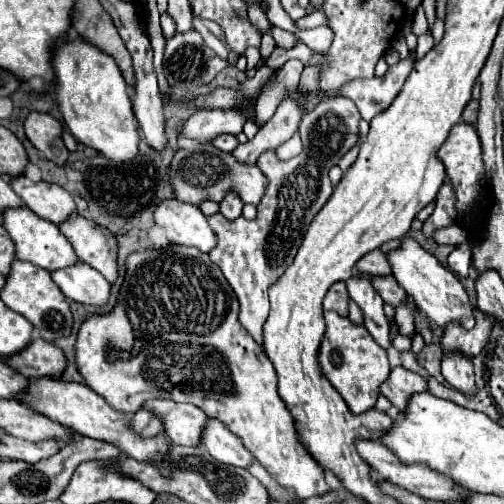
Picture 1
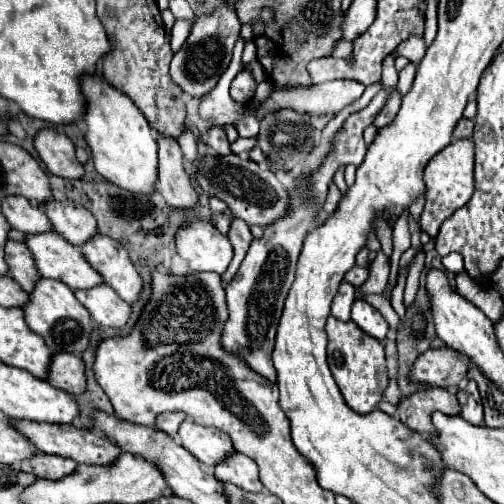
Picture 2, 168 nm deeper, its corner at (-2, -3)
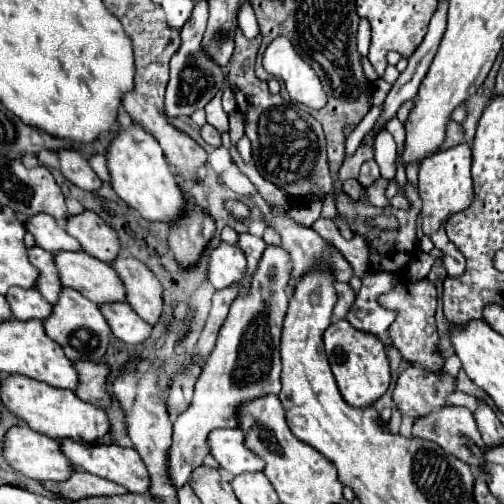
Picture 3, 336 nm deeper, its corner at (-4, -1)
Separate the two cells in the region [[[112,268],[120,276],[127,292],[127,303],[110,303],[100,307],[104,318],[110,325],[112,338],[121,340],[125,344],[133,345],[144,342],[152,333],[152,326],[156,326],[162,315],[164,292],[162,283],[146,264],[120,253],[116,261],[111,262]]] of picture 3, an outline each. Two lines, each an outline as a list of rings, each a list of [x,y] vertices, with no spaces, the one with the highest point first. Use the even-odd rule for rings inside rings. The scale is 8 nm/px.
[[[120,253],[112,268],[120,276],[127,292],[127,304],[150,326],[156,326],[162,315],[164,292],[162,283],[146,264]]]
[[[110,303],[100,307],[110,325],[112,338],[133,345],[144,342],[152,333],[152,326],[142,320],[127,303]]]

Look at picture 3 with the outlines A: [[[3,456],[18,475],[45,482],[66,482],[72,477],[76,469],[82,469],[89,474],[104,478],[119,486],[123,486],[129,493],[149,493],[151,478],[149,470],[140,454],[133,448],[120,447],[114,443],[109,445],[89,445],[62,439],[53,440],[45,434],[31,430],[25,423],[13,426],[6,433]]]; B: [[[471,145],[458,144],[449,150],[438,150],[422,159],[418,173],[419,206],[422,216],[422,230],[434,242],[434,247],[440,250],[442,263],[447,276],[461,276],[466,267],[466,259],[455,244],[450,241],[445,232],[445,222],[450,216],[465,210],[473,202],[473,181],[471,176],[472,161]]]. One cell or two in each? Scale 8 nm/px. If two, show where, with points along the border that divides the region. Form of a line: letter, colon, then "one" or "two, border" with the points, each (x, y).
A: two, border (61, 441), (60, 448), (77, 468)
B: one

